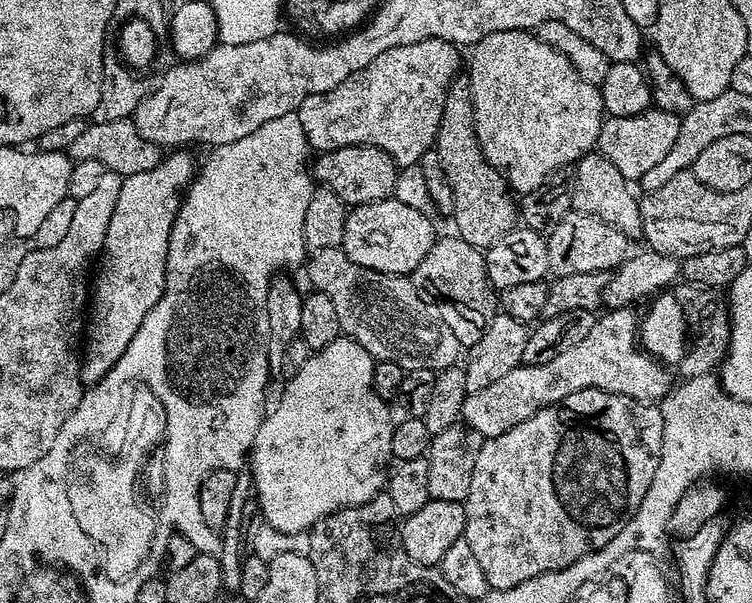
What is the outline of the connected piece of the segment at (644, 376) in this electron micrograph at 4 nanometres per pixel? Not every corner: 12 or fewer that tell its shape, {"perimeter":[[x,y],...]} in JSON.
{"perimeter":[[613,308],[566,354],[469,392],[462,420],[506,434],[583,388],[659,402],[667,367]]}

